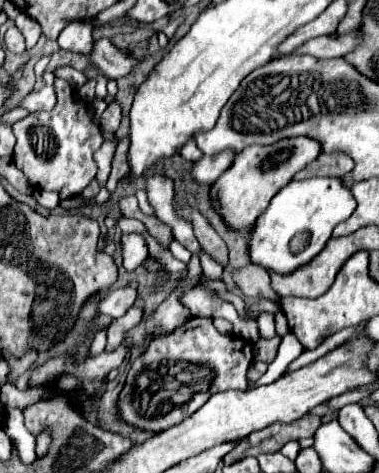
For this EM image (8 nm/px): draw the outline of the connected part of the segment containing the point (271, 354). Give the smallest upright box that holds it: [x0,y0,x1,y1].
[255,337,279,361]

